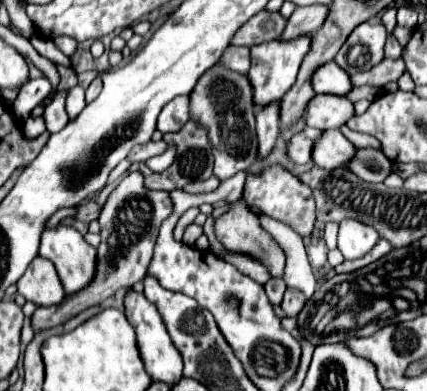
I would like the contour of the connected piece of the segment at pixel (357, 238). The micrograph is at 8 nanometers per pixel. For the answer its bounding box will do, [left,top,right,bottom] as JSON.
[337,219,379,259]

